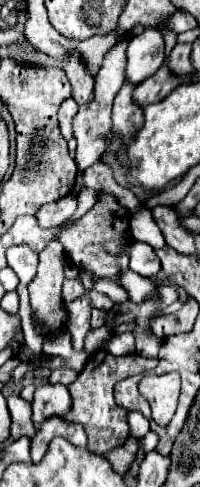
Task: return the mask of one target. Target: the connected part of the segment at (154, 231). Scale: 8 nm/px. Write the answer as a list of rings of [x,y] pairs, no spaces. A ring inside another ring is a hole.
[[[145,207],[132,215],[130,231],[136,240],[145,242],[153,248],[162,248],[166,245],[161,231],[153,220],[152,211]]]

